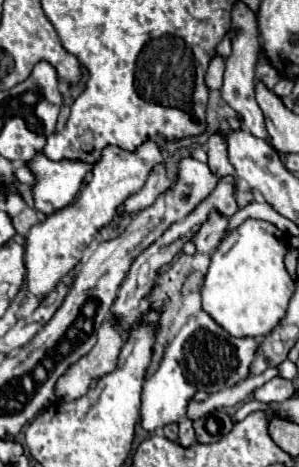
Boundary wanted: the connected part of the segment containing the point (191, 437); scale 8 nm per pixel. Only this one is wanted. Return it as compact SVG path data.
M183 417L179 421L179 445L183 445L183 447L189 447L189 445L195 443L195 433L193 433L193 425L191 423L193 421L187 419L187 417Z

